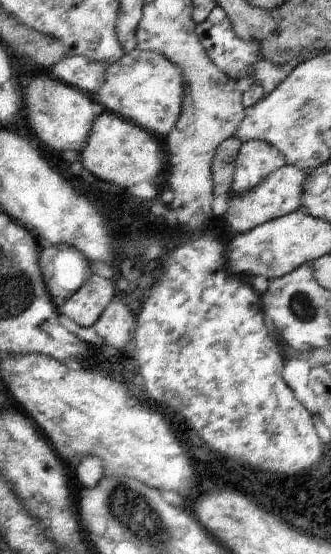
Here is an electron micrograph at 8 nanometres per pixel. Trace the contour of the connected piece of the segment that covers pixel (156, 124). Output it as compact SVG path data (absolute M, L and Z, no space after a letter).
M138 47L126 53L118 62L106 66L103 85L93 94L95 101L107 112L165 138L177 125L182 110L182 97L182 75L178 67L161 54L143 51Z

